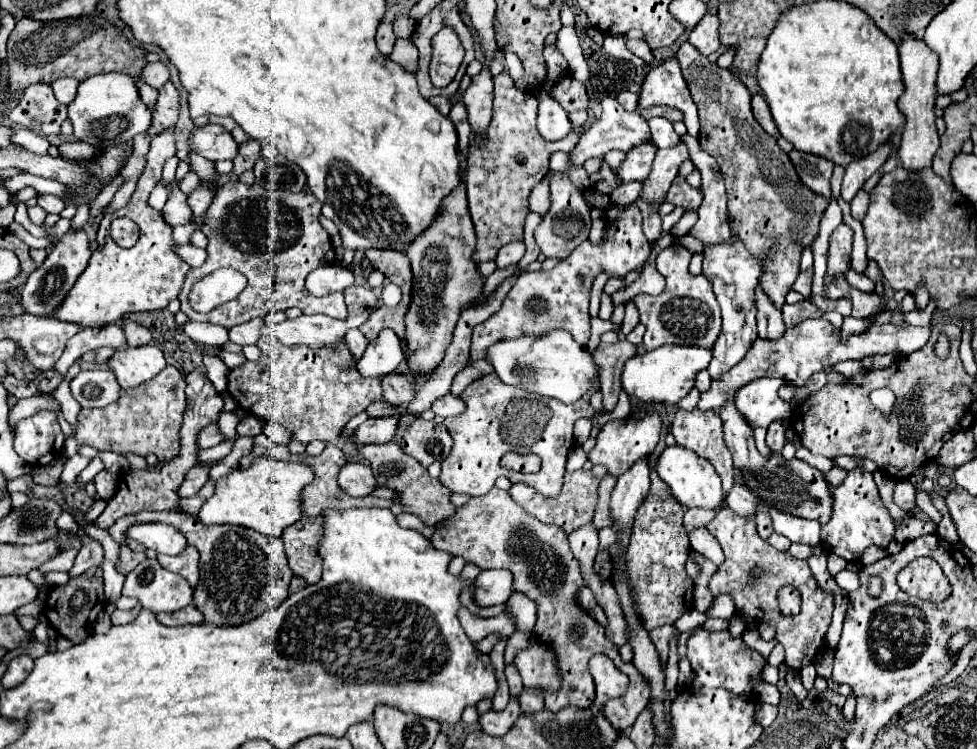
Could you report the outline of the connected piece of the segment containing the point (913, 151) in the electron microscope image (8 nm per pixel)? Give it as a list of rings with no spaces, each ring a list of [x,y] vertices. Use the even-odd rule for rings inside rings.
[[[905,33],[899,45],[899,59],[901,59],[903,81],[905,81],[905,93],[897,101],[899,111],[905,115],[905,125],[903,125],[901,145],[899,145],[899,159],[905,169],[917,171],[917,169],[931,167],[931,159],[939,147],[939,135],[935,129],[935,113],[933,113],[935,99],[937,99],[935,79],[939,71],[939,57],[933,49],[925,45],[923,39],[917,39],[915,35]]]

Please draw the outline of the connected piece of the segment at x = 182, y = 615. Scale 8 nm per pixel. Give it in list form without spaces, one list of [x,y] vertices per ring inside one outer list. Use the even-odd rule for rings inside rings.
[[[187,605],[185,609],[179,609],[175,613],[159,613],[157,621],[163,625],[199,625],[203,623],[203,617],[193,605]]]

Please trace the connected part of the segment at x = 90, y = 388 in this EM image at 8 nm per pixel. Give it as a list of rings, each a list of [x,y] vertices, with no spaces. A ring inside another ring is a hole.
[[[107,369],[79,371],[71,383],[71,395],[81,407],[105,407],[119,399],[119,383]]]

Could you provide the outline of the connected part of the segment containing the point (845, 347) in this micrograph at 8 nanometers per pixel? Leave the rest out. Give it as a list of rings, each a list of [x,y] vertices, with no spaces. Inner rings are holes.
[[[825,317],[819,319],[805,319],[799,325],[795,325],[793,329],[787,329],[783,333],[783,337],[779,339],[761,339],[757,337],[749,349],[749,353],[741,359],[741,363],[737,363],[729,373],[725,373],[725,377],[721,377],[721,381],[713,381],[711,389],[701,393],[701,401],[697,405],[699,411],[709,411],[709,409],[719,409],[725,401],[727,401],[727,393],[729,391],[737,391],[741,385],[747,385],[753,379],[759,377],[779,377],[789,381],[795,387],[805,385],[805,381],[829,367],[835,365],[839,361],[845,359],[863,359],[869,355],[887,355],[887,353],[903,353],[909,355],[917,349],[921,349],[931,335],[931,325],[927,327],[905,327],[905,329],[897,329],[893,323],[883,323],[883,325],[873,325],[867,331],[859,333],[859,335],[849,335],[843,337],[839,329],[835,329]]]

